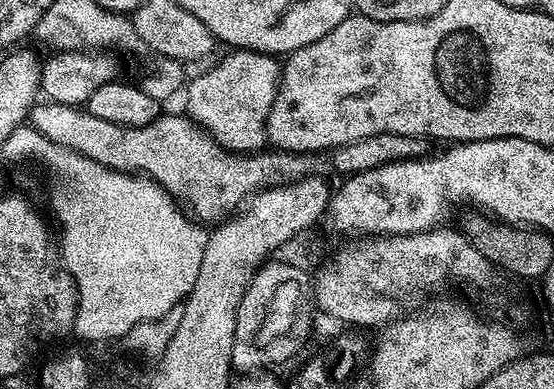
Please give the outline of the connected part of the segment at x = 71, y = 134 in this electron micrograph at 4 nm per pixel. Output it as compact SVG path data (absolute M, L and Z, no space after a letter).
M41 100L29 111L28 121L36 130L43 132L43 136L47 136L47 140L55 140L55 144L63 144L63 148L71 148L112 170L136 172L144 177L152 178L171 197L177 199L182 207L187 208L188 213L196 221L202 224L220 223L226 215L236 211L246 199L256 194L257 191L278 185L282 180L292 179L298 173L298 171L296 172L298 159L294 155L288 152L269 152L273 154L256 152L245 155L232 153L230 150L225 150L196 122L181 112L178 114L165 112L143 128L127 128L119 124L111 124L108 120L99 120L99 116L91 116L88 109L81 106L68 106Z

